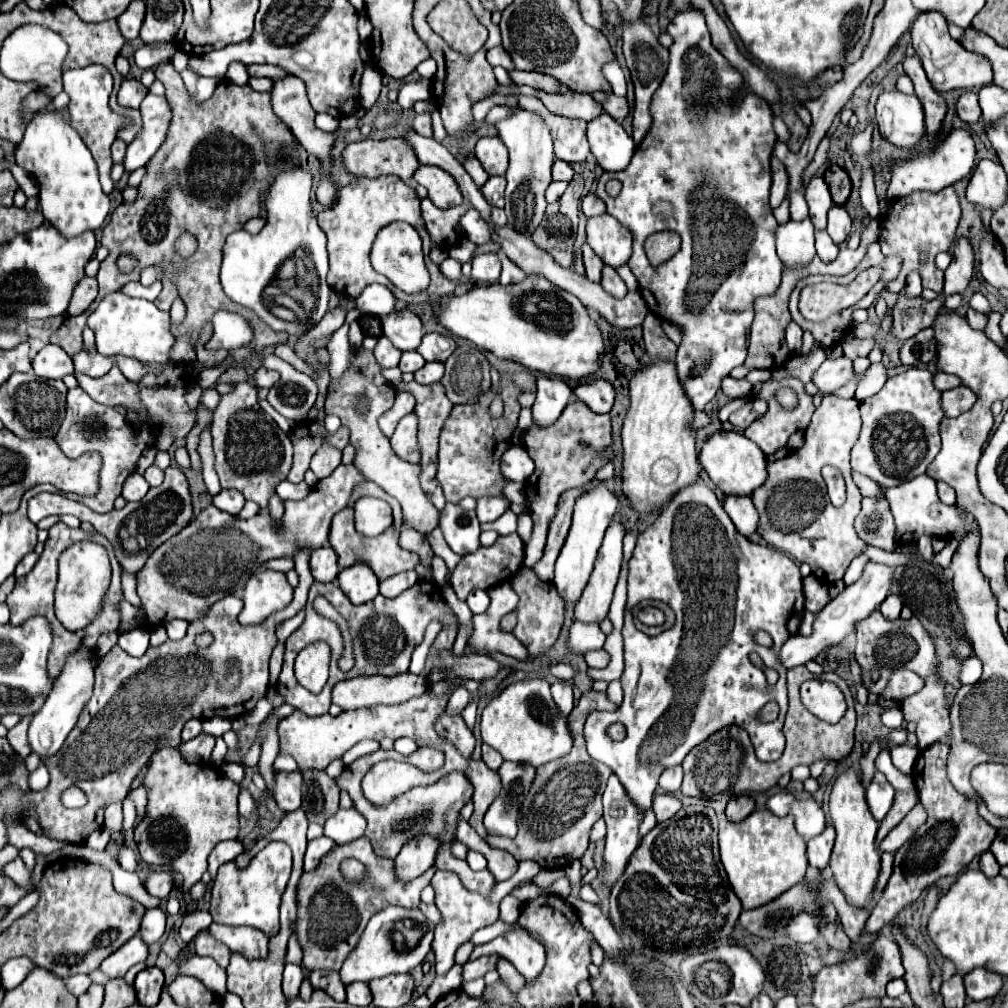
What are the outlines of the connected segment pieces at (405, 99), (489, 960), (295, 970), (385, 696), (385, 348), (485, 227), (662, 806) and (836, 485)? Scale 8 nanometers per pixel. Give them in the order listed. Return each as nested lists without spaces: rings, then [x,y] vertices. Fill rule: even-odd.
[[[417,78],[403,84],[403,88],[399,90],[397,102],[401,108],[413,108],[417,100],[427,100],[427,98],[431,98],[431,80]]]
[[[481,956],[479,960],[467,962],[463,966],[463,980],[475,980],[479,976],[485,976],[489,970],[495,968],[499,956]]]
[[[287,964],[283,972],[283,994],[293,1000],[299,996],[299,986],[303,982],[303,972],[301,966],[297,964]]]
[[[415,674],[399,676],[359,676],[343,680],[333,688],[333,704],[341,710],[373,708],[379,704],[401,704],[427,690],[427,680]]]
[[[381,336],[375,350],[373,350],[377,362],[383,366],[383,368],[393,368],[399,364],[399,358],[401,358],[401,350],[397,350],[389,338]]]
[[[471,208],[463,218],[461,218],[461,228],[465,230],[467,238],[475,244],[487,244],[491,242],[491,236],[493,236],[493,226],[483,220],[479,216],[479,212],[475,212],[475,208]]]
[[[657,794],[653,800],[653,812],[659,822],[669,820],[679,808],[681,808],[681,800],[677,800],[673,794]]]
[[[827,466],[827,468],[823,468],[821,474],[823,474],[823,480],[825,480],[825,484],[827,484],[827,492],[829,492],[831,504],[841,506],[843,500],[845,500],[845,484],[843,484],[841,472],[839,472],[837,468]]]

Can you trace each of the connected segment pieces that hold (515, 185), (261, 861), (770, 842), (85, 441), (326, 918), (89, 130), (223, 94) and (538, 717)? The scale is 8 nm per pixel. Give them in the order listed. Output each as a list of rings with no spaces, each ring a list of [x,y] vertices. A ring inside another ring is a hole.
[[[513,110],[507,118],[499,120],[495,128],[499,132],[501,142],[509,148],[509,170],[505,174],[505,212],[509,224],[517,232],[529,236],[543,220],[543,212],[547,207],[545,191],[551,184],[551,166],[555,158],[551,132],[541,114],[527,110]]]
[[[269,842],[247,868],[237,870],[233,862],[227,862],[219,868],[211,890],[211,916],[217,924],[229,926],[253,926],[263,930],[267,936],[279,932],[279,904],[285,884],[289,880],[289,858],[291,850],[283,842]]]
[[[755,810],[745,820],[733,824],[727,818],[719,820],[719,850],[729,882],[745,910],[759,908],[791,886],[799,884],[807,870],[805,840],[795,832],[793,818],[777,818],[769,810]]]
[[[73,388],[67,394],[67,412],[65,420],[55,434],[55,442],[70,459],[77,459],[85,452],[99,452],[103,458],[103,470],[101,470],[101,486],[95,496],[79,496],[69,494],[69,498],[79,500],[87,504],[95,512],[109,512],[113,510],[115,498],[121,494],[121,486],[129,474],[135,472],[139,458],[147,448],[153,448],[157,442],[157,436],[147,424],[147,416],[143,416],[133,406],[103,406],[95,402],[83,388]]]
[[[357,838],[349,844],[335,846],[331,852],[327,852],[327,856],[323,856],[323,860],[315,870],[303,872],[299,880],[299,900],[297,900],[299,908],[297,908],[295,934],[303,948],[303,966],[307,970],[319,970],[319,968],[339,970],[345,958],[357,946],[369,918],[391,904],[403,908],[419,908],[421,890],[431,882],[433,874],[435,868],[431,866],[425,874],[405,884],[395,878],[393,860],[379,858],[373,852],[371,842],[367,838]],[[345,858],[357,858],[359,862],[365,864],[367,874],[363,882],[355,884],[345,880],[339,868]]]
[[[93,64],[93,66],[85,66],[85,68],[73,68],[73,70],[65,70],[63,72],[63,84],[65,84],[65,92],[71,96],[69,102],[69,116],[71,116],[71,126],[79,132],[79,136],[83,138],[83,142],[87,144],[87,148],[91,150],[97,168],[99,168],[99,180],[103,186],[103,192],[111,194],[113,190],[113,180],[109,178],[111,172],[111,144],[119,132],[119,128],[125,128],[127,124],[131,124],[131,120],[123,120],[123,116],[119,116],[117,112],[111,112],[109,108],[109,94],[113,88],[113,78],[109,74],[107,68]]]
[[[171,62],[159,64],[155,76],[167,88],[173,120],[165,142],[147,162],[147,174],[139,184],[137,200],[115,208],[109,224],[103,228],[101,246],[109,250],[109,256],[101,262],[97,274],[99,296],[93,302],[93,310],[107,294],[117,292],[127,282],[139,281],[143,268],[177,260],[175,242],[183,232],[189,232],[197,238],[197,250],[183,262],[185,274],[177,278],[179,296],[187,306],[187,316],[181,324],[171,324],[171,334],[175,338],[187,336],[191,346],[197,348],[203,326],[213,320],[215,312],[235,312],[243,316],[253,330],[251,344],[229,352],[231,360],[241,362],[267,346],[287,342],[289,336],[285,332],[273,332],[255,316],[255,312],[237,306],[225,296],[219,282],[221,248],[231,232],[241,230],[247,220],[261,214],[261,194],[271,188],[279,172],[295,166],[297,160],[293,152],[297,144],[291,130],[273,114],[269,92],[255,92],[247,84],[237,86],[231,80],[221,80],[207,102],[193,106],[183,80],[179,72],[173,70]],[[119,254],[137,258],[137,266],[131,274],[117,272],[115,260]]]
[[[539,678],[515,682],[489,700],[481,714],[481,738],[499,750],[505,760],[531,764],[535,768],[565,756],[573,746],[567,718],[559,714],[549,684]]]

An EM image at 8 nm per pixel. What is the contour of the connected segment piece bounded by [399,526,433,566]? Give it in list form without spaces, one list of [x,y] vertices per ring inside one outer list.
[[[401,528],[399,537],[399,544],[402,548],[413,551],[419,558],[421,558],[421,564],[423,566],[429,566],[431,560],[433,560],[433,552],[431,552],[431,546],[427,544],[425,536],[411,530],[411,528]]]

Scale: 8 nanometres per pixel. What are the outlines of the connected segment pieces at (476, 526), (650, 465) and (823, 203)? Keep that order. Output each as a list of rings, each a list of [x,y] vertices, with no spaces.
[[[457,504],[445,506],[445,510],[441,512],[439,528],[443,530],[447,544],[459,556],[473,554],[481,546],[481,542],[479,542],[481,525],[475,512],[467,512],[467,510],[459,508]]]
[[[655,362],[649,364],[647,368],[639,370],[631,382],[629,382],[629,392],[631,392],[631,406],[623,422],[623,494],[631,500],[631,506],[639,512],[651,512],[667,504],[673,494],[695,482],[699,478],[701,466],[697,460],[695,452],[695,438],[693,432],[689,430],[689,422],[693,418],[691,404],[677,380],[675,364],[673,362]]]
[[[813,176],[805,188],[805,200],[809,204],[809,216],[817,230],[825,230],[827,226],[827,210],[833,206],[827,182],[819,176]]]

